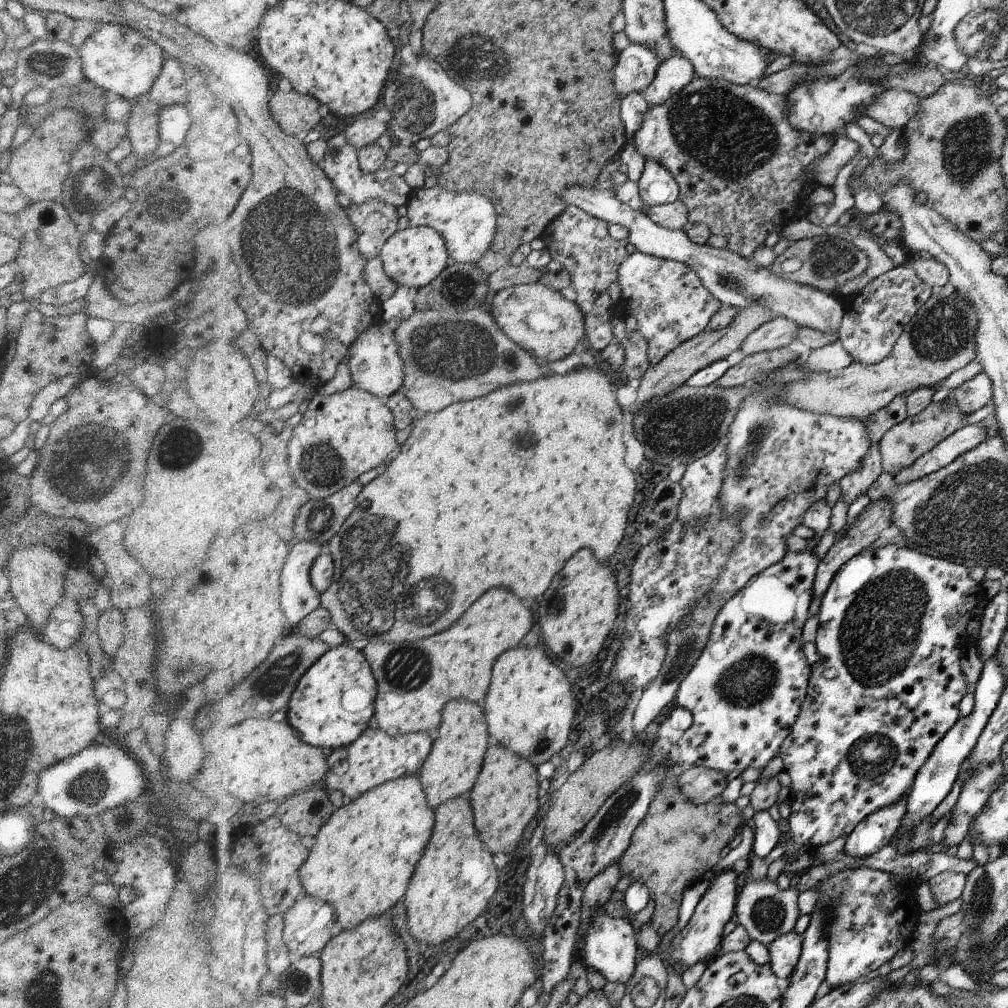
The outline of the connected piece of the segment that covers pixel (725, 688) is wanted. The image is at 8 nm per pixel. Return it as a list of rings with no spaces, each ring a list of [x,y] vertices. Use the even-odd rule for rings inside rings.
[[[813,550],[800,553],[790,552],[789,555],[784,556],[780,560],[780,563],[775,563],[770,568],[766,568],[766,571],[760,572],[753,579],[750,579],[745,588],[742,588],[742,591],[732,597],[732,600],[728,604],[724,604],[724,608],[720,610],[720,614],[714,620],[714,626],[712,626],[712,632],[710,632],[710,640],[706,642],[706,646],[704,646],[698,662],[694,664],[694,668],[690,670],[685,680],[682,680],[680,690],[675,697],[674,703],[689,711],[693,719],[690,728],[674,743],[675,753],[673,760],[678,766],[695,764],[695,767],[718,770],[718,772],[724,772],[725,774],[729,774],[733,770],[738,770],[742,773],[748,768],[764,769],[774,757],[779,755],[780,746],[786,739],[786,736],[790,735],[790,728],[796,723],[799,710],[802,704],[805,703],[806,696],[808,695],[810,668],[806,664],[807,658],[804,658],[804,652],[802,652],[800,644],[804,644],[802,626],[804,626],[806,620],[809,620],[808,606],[812,602],[812,582],[814,582],[814,576],[816,576],[816,568],[819,568],[820,565],[821,560],[814,554]]]

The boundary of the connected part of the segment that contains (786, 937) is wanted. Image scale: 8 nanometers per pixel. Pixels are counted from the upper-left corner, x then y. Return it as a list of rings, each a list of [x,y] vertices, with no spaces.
[[[795,931],[778,936],[770,946],[769,966],[773,972],[787,983],[798,964],[802,952],[803,936]]]

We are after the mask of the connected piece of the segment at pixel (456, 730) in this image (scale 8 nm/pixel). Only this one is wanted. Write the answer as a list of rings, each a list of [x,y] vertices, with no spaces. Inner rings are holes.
[[[454,700],[450,708],[446,706],[443,724],[439,729],[440,737],[435,742],[430,759],[421,773],[424,788],[429,793],[430,806],[435,810],[458,796],[466,796],[474,787],[481,772],[482,760],[485,760],[488,748],[488,728],[484,712],[466,700]]]

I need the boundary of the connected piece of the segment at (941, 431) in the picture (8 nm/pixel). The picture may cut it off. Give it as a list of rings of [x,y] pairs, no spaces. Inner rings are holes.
[[[942,402],[930,404],[916,416],[908,416],[902,423],[890,428],[880,440],[879,454],[882,458],[883,473],[896,476],[898,472],[902,472],[902,468],[910,468],[910,464],[914,464],[922,454],[930,452],[936,444],[942,443],[942,440],[966,426],[969,416],[970,414],[962,413],[958,404],[947,405]]]

